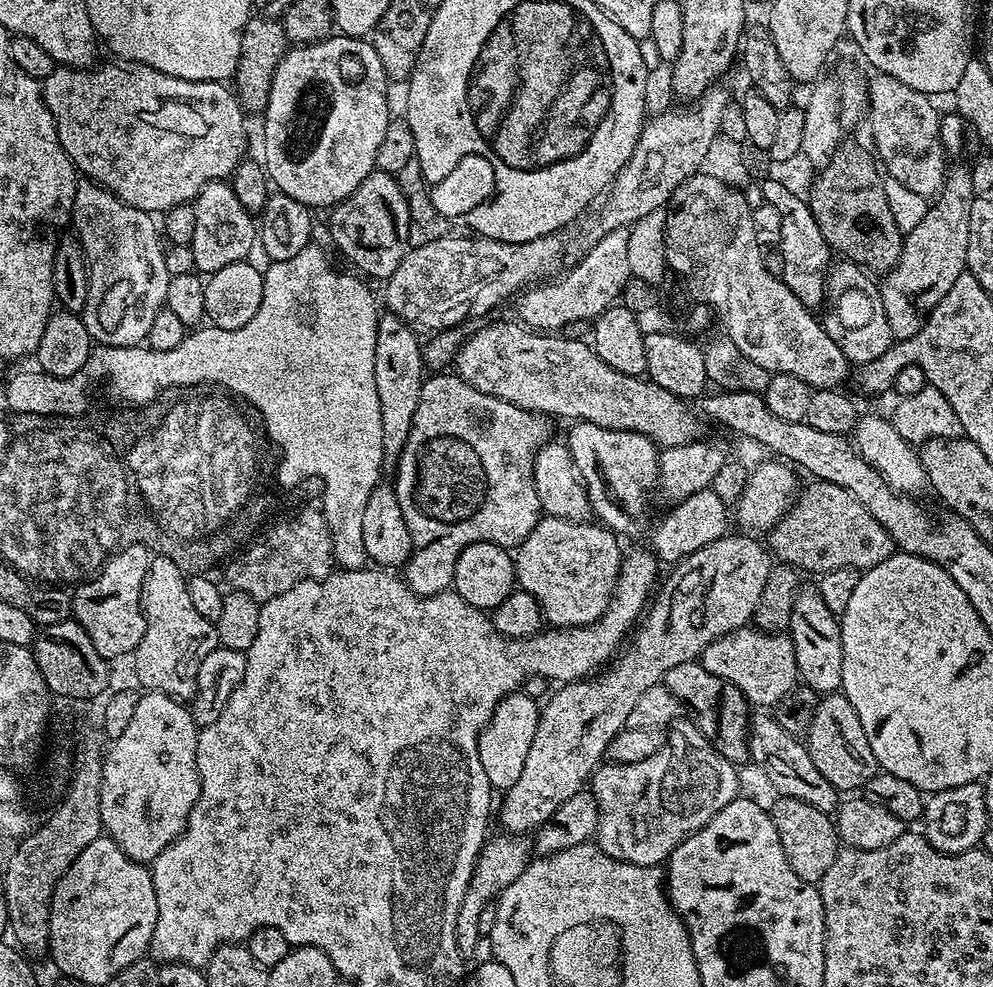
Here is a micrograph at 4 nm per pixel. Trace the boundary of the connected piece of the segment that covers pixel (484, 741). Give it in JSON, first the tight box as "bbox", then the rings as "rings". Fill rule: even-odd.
{"bbox":[478,690,541,790],"rings":[[[517,690],[500,702],[488,724],[480,731],[478,758],[493,789],[507,790],[518,782],[522,766],[526,766],[526,754],[530,754],[530,742],[534,742],[534,730],[538,730],[540,710],[541,705],[537,701]]]}

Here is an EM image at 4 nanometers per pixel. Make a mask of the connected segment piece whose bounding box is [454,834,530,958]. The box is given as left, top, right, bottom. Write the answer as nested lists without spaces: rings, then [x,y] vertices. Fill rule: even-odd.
[[[503,834],[485,839],[484,846],[476,857],[476,865],[472,867],[472,877],[468,883],[466,894],[458,906],[458,922],[454,926],[454,938],[458,938],[458,950],[461,956],[471,958],[480,944],[480,919],[484,911],[504,892],[510,882],[514,882],[528,869],[530,863],[530,844],[523,835]]]

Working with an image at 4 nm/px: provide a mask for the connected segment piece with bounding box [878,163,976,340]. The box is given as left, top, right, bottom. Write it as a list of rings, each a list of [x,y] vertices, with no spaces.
[[[966,163],[956,164],[947,171],[943,189],[938,199],[928,209],[928,213],[904,236],[902,254],[895,257],[888,277],[880,284],[878,299],[886,314],[896,340],[905,340],[927,322],[928,316],[946,298],[946,290],[954,286],[958,274],[966,271],[968,259],[966,250],[970,242],[970,206],[976,192],[972,181],[971,167]]]

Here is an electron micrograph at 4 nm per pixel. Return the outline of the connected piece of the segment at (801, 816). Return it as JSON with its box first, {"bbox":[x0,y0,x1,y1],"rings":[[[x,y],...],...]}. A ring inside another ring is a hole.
{"bbox":[768,796,840,885],"rings":[[[780,796],[776,800],[768,813],[778,832],[779,841],[782,842],[786,860],[798,878],[808,884],[817,885],[826,871],[830,870],[830,865],[840,849],[835,823],[829,813],[822,812],[801,799]]]}

